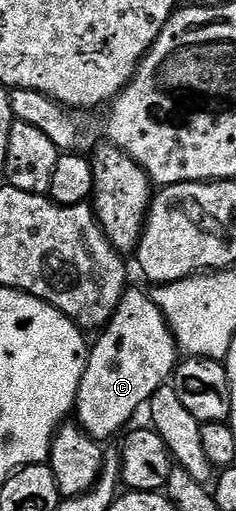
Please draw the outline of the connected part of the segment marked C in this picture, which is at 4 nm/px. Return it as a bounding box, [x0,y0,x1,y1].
[75,289,179,441]

